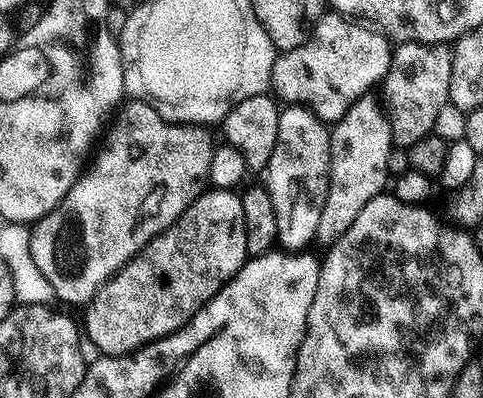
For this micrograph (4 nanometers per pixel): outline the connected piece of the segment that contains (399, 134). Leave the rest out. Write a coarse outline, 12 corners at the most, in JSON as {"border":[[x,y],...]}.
{"border":[[393,47],[380,105],[395,147],[432,133],[450,100],[451,47]]}

